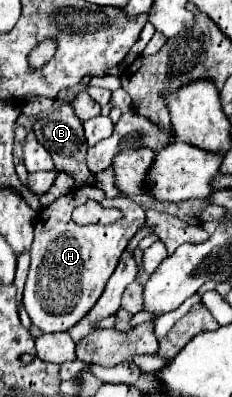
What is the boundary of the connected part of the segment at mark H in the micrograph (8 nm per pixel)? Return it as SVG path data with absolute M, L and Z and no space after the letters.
M84 186L44 208L34 226L34 242L30 250L32 264L24 286L24 306L32 324L46 334L70 330L92 310L104 292L122 250L144 226L144 212L122 212L122 220L108 226L78 226L70 218L72 210L88 200L96 200L104 208L114 208L114 200L106 198L100 188Z

